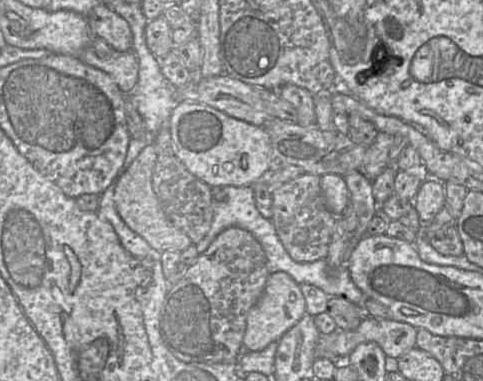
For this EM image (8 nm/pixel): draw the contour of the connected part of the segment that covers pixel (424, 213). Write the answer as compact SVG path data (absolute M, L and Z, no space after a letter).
M427 178L420 185L413 203L422 223L429 222L445 206L444 183Z

